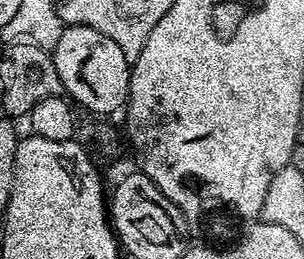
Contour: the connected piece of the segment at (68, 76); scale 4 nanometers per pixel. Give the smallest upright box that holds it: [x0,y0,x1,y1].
[51,23,132,115]

